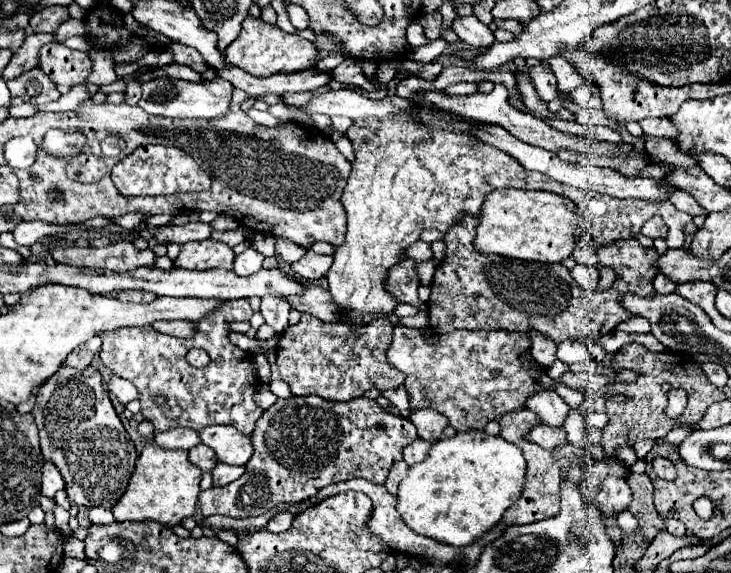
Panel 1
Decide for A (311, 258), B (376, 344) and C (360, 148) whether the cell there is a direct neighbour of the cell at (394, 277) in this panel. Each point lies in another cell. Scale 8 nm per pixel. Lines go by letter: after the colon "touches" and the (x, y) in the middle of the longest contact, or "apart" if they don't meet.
A: apart
B: apart
C: touches (385, 279)

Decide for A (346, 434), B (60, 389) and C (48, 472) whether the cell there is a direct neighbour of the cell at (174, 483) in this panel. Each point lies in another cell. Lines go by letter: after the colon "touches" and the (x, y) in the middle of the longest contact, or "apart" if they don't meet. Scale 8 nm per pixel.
A: touches (197, 500)
B: touches (128, 483)
C: apart

